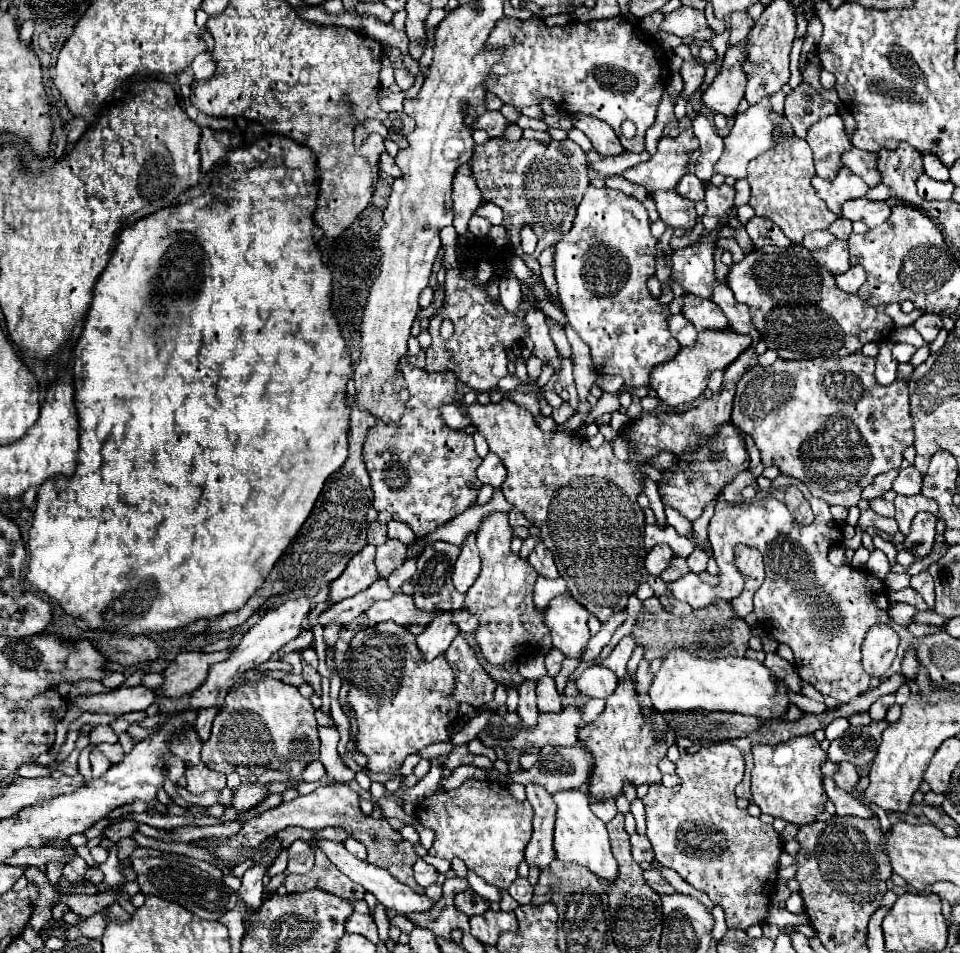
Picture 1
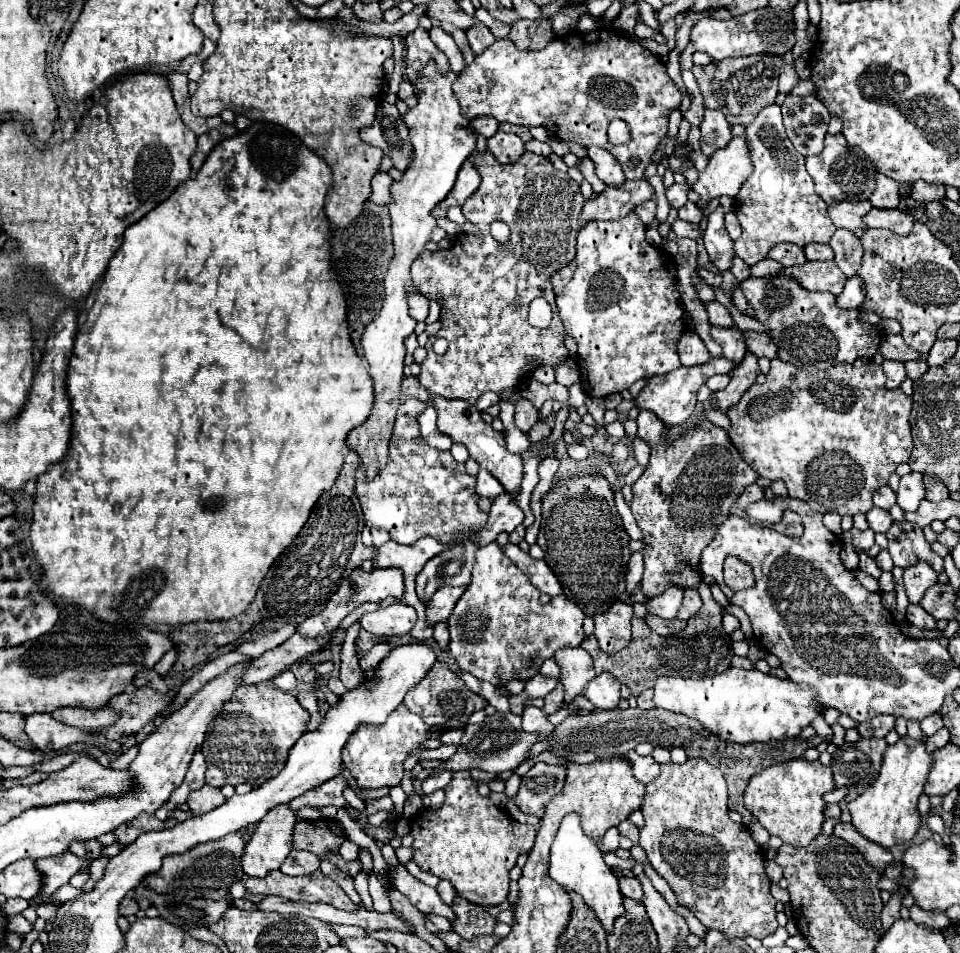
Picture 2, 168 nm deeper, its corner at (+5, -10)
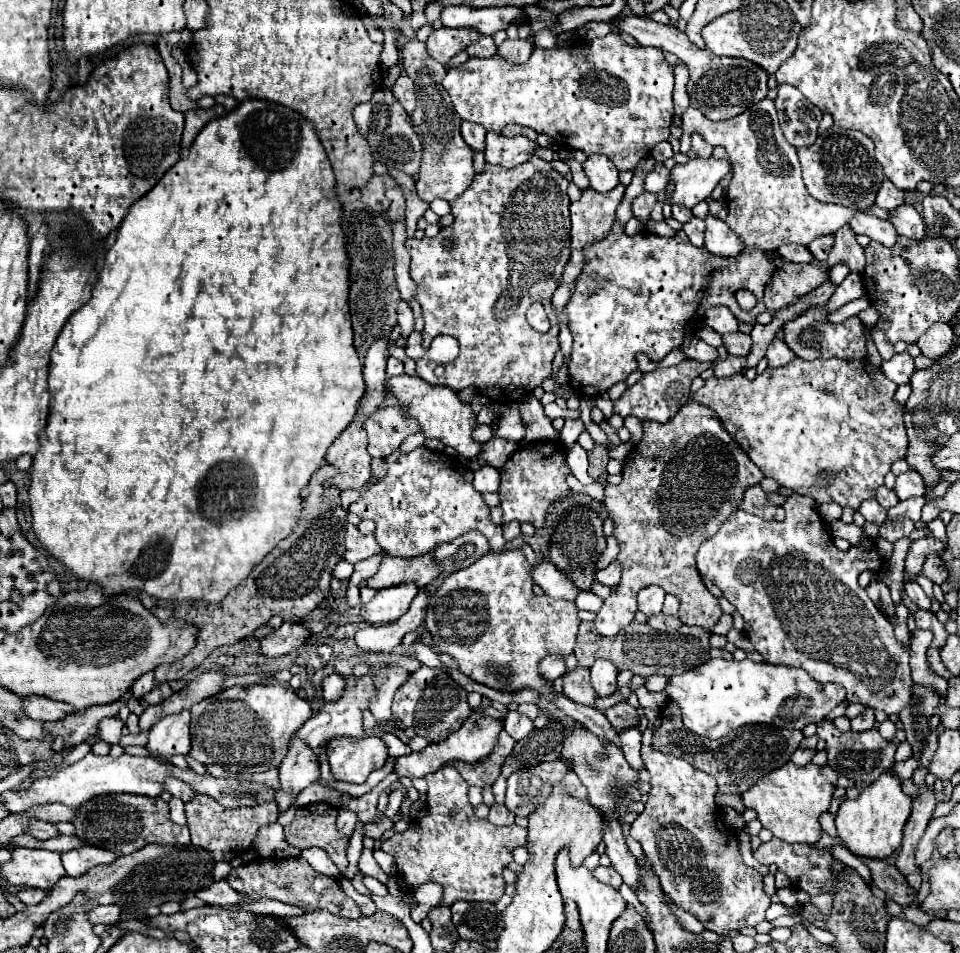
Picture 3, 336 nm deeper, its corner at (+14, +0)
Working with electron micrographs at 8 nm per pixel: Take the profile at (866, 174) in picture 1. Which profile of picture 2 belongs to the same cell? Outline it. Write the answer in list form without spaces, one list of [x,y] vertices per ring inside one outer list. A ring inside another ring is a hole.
[[[877,174],[877,190],[875,194],[871,194],[869,202],[875,206],[875,208],[881,208],[881,210],[891,210],[891,208],[897,208],[899,202],[901,202],[901,196],[899,196],[899,184],[883,174]]]

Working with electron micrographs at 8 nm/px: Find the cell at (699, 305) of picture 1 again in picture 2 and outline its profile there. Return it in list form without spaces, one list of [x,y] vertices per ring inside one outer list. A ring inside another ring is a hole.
[[[711,328],[713,340],[723,348],[725,358],[733,360],[733,364],[739,364],[745,358],[745,336],[741,336],[741,330],[737,328]]]

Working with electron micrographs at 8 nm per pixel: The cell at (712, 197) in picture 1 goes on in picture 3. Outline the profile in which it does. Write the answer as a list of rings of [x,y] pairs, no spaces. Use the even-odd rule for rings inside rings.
[[[708,214],[706,216],[706,232],[704,232],[704,248],[720,258],[732,258],[744,250],[740,238],[722,222],[720,218]]]

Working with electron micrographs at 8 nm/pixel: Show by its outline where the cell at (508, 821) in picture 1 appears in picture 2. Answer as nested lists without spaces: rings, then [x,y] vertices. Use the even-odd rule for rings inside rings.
[[[465,770],[465,772],[455,772],[453,778],[451,778],[451,782],[445,786],[445,802],[443,802],[443,806],[441,806],[439,810],[423,810],[423,814],[419,814],[419,816],[415,816],[415,818],[411,820],[411,834],[413,834],[413,838],[415,838],[415,842],[413,842],[413,858],[411,858],[411,860],[415,860],[417,866],[419,866],[423,872],[435,874],[435,876],[441,878],[441,880],[449,880],[461,898],[465,898],[465,900],[469,900],[469,902],[473,902],[473,904],[479,904],[479,906],[499,906],[501,902],[507,900],[507,892],[509,892],[509,870],[517,864],[517,858],[519,858],[521,854],[529,854],[529,852],[531,852],[533,842],[535,842],[535,832],[537,832],[535,826],[519,824],[519,822],[511,820],[511,816],[507,816],[501,808],[497,808],[489,798],[481,798],[479,792],[477,792],[477,784],[471,780],[471,776],[469,776],[467,770]]]

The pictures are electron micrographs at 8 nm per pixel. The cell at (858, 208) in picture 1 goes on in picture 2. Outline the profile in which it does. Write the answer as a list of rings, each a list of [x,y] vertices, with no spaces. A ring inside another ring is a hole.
[[[873,208],[865,216],[865,224],[867,224],[867,228],[887,228],[887,230],[897,232],[899,236],[907,236],[909,232],[913,232],[915,218],[911,216],[911,212],[903,212],[903,210]]]

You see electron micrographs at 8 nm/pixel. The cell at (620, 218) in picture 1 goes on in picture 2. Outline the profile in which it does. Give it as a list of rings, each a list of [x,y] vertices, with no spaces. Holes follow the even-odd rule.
[[[631,212],[615,222],[589,222],[579,230],[575,260],[579,266],[567,288],[557,294],[557,308],[565,324],[565,332],[571,334],[579,346],[577,364],[581,368],[585,394],[591,398],[607,398],[629,390],[641,378],[653,378],[679,368],[677,340],[681,338],[681,332],[687,330],[687,310],[681,302],[681,294],[675,290],[677,268],[673,276],[669,254],[645,240],[645,224],[641,224],[639,216]]]

